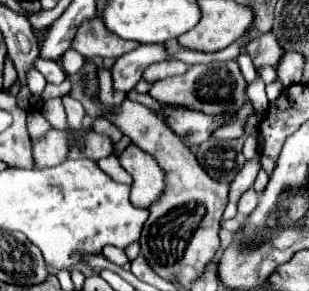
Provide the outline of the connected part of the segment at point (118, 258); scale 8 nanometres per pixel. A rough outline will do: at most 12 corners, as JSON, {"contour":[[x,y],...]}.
{"contour":[[106,246],[102,254],[106,260],[128,264],[126,252],[116,246]]}

